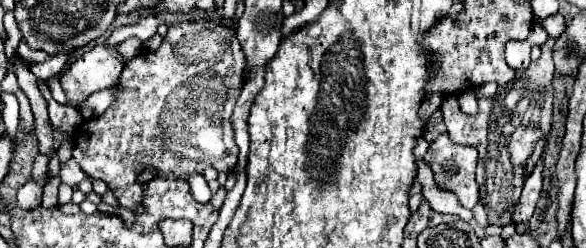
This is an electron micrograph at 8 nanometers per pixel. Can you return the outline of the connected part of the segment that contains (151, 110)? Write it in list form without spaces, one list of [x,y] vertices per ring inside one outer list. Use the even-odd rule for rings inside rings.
[[[212,22],[168,26],[168,34],[156,52],[142,52],[126,64],[120,80],[116,80],[120,90],[108,110],[80,124],[74,133],[77,138],[73,158],[90,178],[100,178],[108,184],[118,196],[120,206],[136,210],[144,196],[142,182],[136,180],[148,166],[156,168],[160,178],[186,178],[194,172],[202,174],[208,168],[208,164],[186,160],[186,156],[178,156],[178,152],[170,152],[170,148],[162,144],[162,104],[166,104],[166,96],[170,96],[178,84],[186,84],[186,80],[206,80],[206,76],[214,76],[214,88],[222,92],[222,104],[236,104],[242,90],[242,68],[244,54],[234,30]],[[112,130],[124,130],[124,134],[114,134]]]

